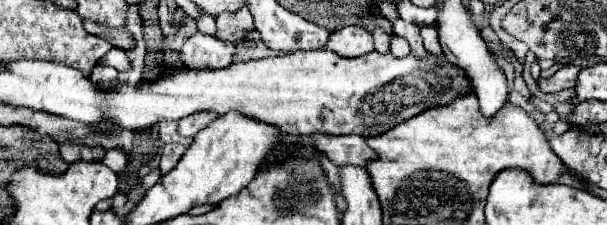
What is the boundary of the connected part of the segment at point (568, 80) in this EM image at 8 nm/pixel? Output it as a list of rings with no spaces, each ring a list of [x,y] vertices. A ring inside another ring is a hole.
[[[566,64],[562,66],[554,76],[550,78],[538,78],[538,88],[544,92],[544,94],[556,94],[560,90],[566,90],[566,88],[574,88],[576,86],[576,76],[578,76],[578,66],[574,64]]]

